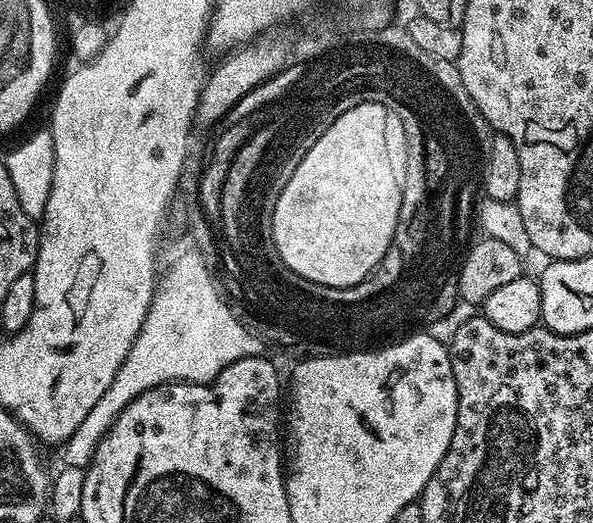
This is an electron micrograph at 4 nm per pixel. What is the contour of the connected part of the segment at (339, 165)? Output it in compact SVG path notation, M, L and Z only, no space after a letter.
M362 104L346 111L310 146L306 158L298 162L298 170L286 182L286 190L278 194L272 233L282 264L294 270L294 274L324 287L349 288L369 279L388 247L393 247L402 213L396 208L396 184L392 184L392 172L388 172L384 156L383 128L382 105Z

